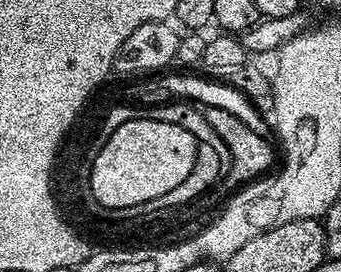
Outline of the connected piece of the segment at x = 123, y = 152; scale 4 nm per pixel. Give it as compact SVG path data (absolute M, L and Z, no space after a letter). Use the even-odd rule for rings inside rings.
M153 118L132 119L119 126L106 140L93 162L91 186L97 204L105 211L128 208L170 192L190 176L198 143L193 134L176 124Z

